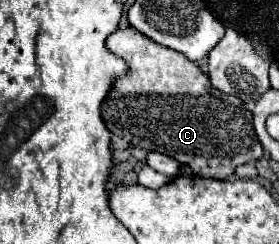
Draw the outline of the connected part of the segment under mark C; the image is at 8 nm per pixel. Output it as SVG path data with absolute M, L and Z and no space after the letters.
M135 28L113 32L107 38L107 48L129 64L127 76L119 78L113 84L111 92L107 94L107 98L101 106L101 114L103 114L105 124L111 130L111 134L121 136L131 146L167 154L167 156L175 158L177 162L193 168L193 174L197 174L197 176L217 178L217 180L225 180L225 178L233 176L233 170L239 164L255 162L263 156L263 148L253 130L251 112L245 108L245 104L239 98L217 92L217 88L211 86L209 78L201 72L201 68L195 62L187 60L183 54L179 54L175 50L159 46L157 42L143 36Z

